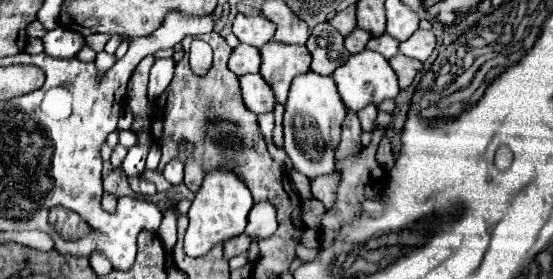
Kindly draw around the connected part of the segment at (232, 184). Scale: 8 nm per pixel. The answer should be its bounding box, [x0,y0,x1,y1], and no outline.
[185,169,253,257]

